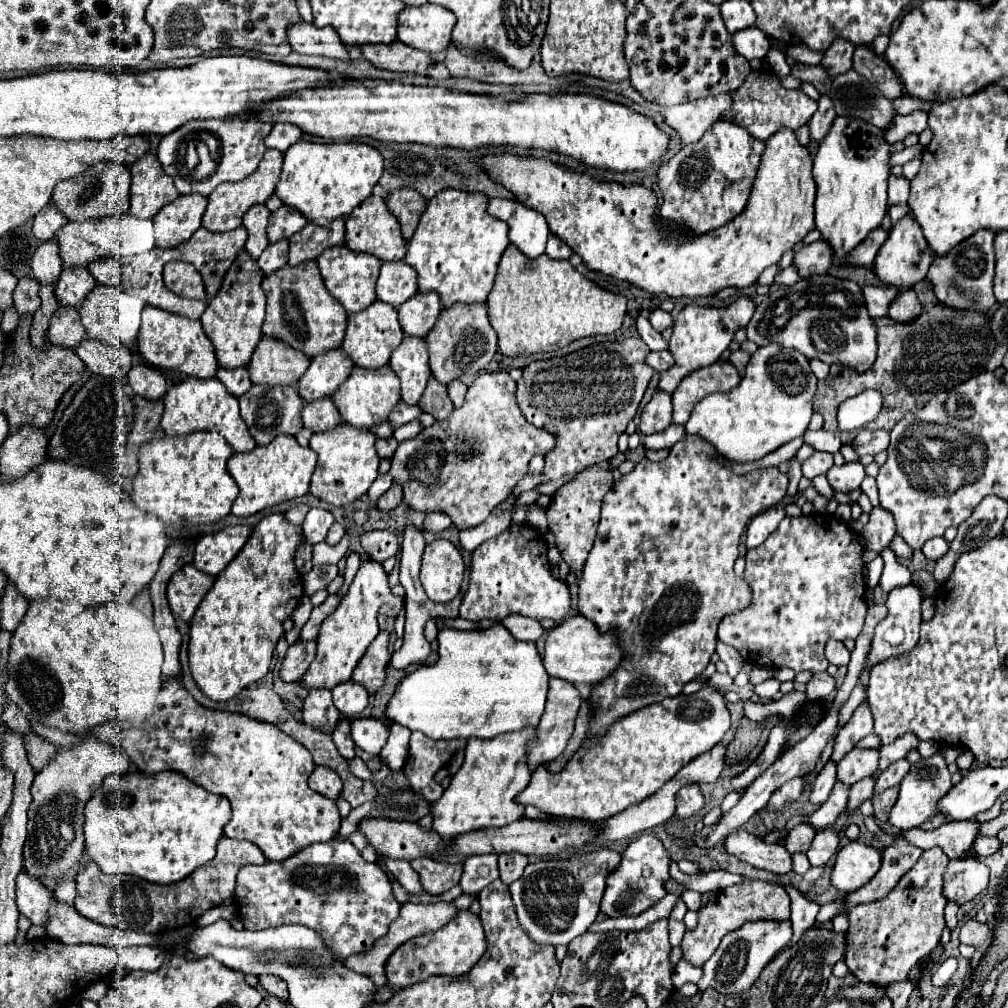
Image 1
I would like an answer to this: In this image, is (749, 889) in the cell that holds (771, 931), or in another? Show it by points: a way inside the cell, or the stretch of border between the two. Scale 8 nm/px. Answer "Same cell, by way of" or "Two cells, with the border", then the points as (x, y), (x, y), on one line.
Two cells, with the border (701, 967), (716, 952), (722, 938), (734, 930), (739, 930), (746, 922), (756, 920), (789, 921)

